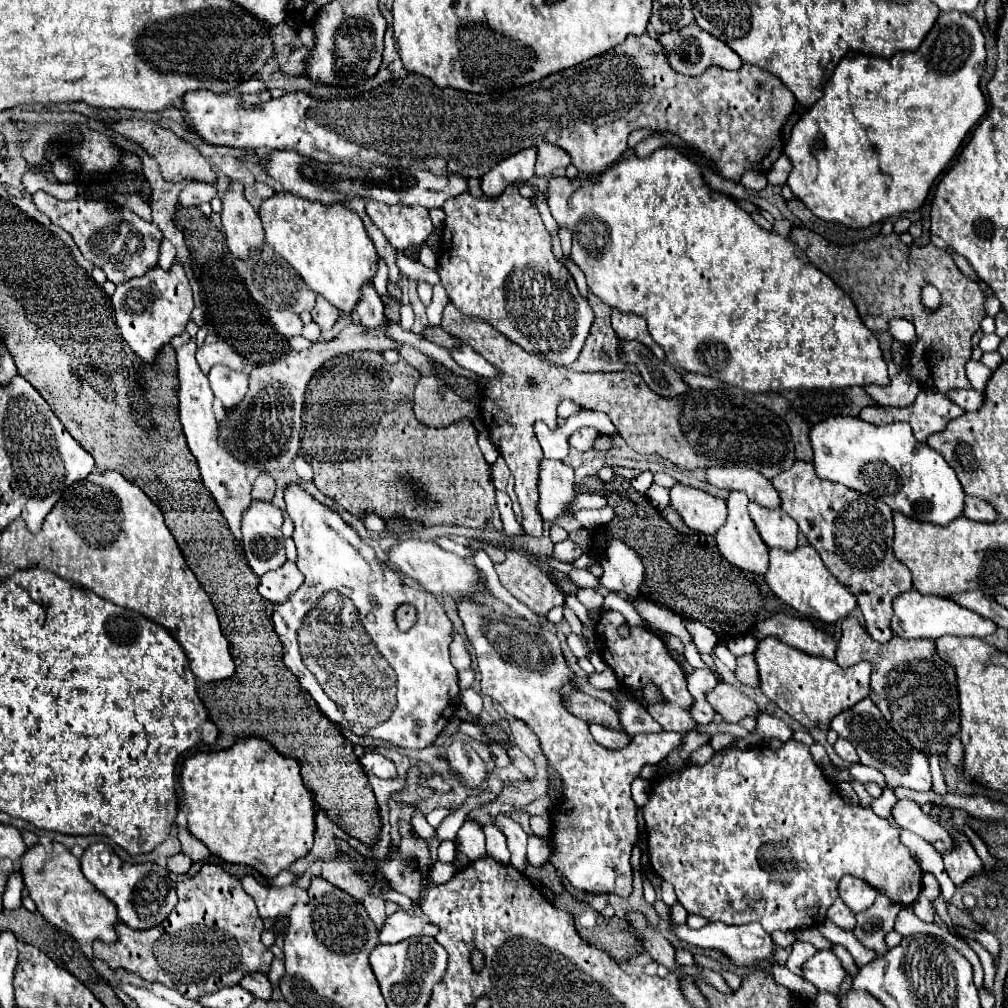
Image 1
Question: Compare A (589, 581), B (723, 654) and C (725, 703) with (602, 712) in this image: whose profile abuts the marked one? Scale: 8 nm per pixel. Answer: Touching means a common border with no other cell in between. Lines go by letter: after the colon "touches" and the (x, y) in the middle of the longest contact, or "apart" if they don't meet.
A: apart
B: apart
C: apart

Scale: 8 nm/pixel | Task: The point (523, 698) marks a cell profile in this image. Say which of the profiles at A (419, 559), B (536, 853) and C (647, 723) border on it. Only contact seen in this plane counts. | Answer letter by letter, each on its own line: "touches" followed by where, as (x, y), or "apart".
A: touches (464, 595)
B: touches (551, 849)
C: touches (646, 733)

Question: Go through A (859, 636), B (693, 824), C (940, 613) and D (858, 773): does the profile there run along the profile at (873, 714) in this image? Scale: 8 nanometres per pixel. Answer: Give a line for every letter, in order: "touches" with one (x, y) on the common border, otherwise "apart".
A: touches (895, 729)
B: touches (878, 815)
C: apart
D: touches (876, 769)

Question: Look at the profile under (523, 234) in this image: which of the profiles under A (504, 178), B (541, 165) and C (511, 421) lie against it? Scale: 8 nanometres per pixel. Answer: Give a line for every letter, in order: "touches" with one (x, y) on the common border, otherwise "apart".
A: touches (500, 194)
B: apart
C: touches (506, 336)

